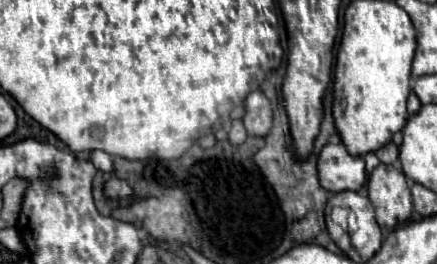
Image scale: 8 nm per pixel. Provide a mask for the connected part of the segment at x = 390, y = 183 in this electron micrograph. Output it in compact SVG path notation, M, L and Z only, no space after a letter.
M379 164L367 180L369 200L375 206L375 218L379 226L395 228L409 220L413 212L413 200L407 178L391 164Z

